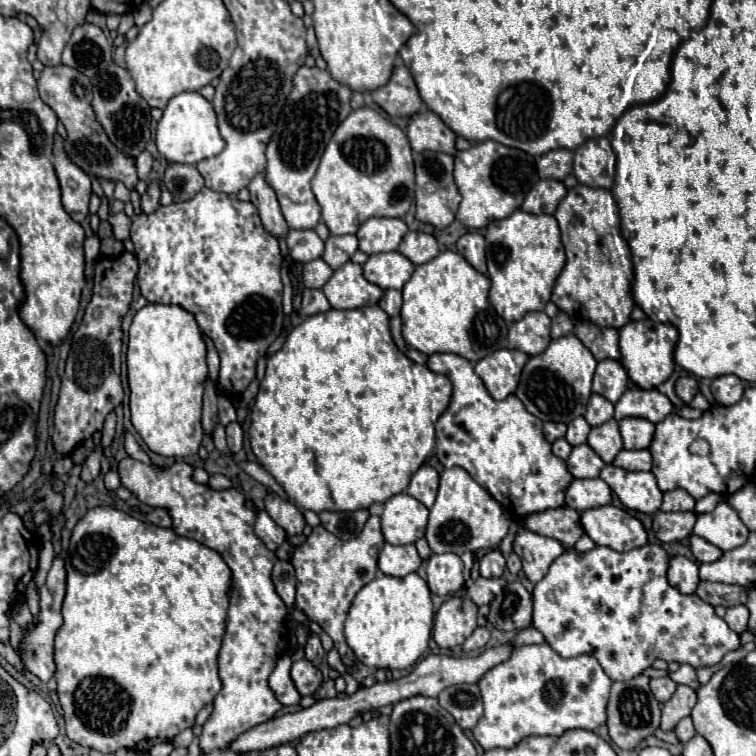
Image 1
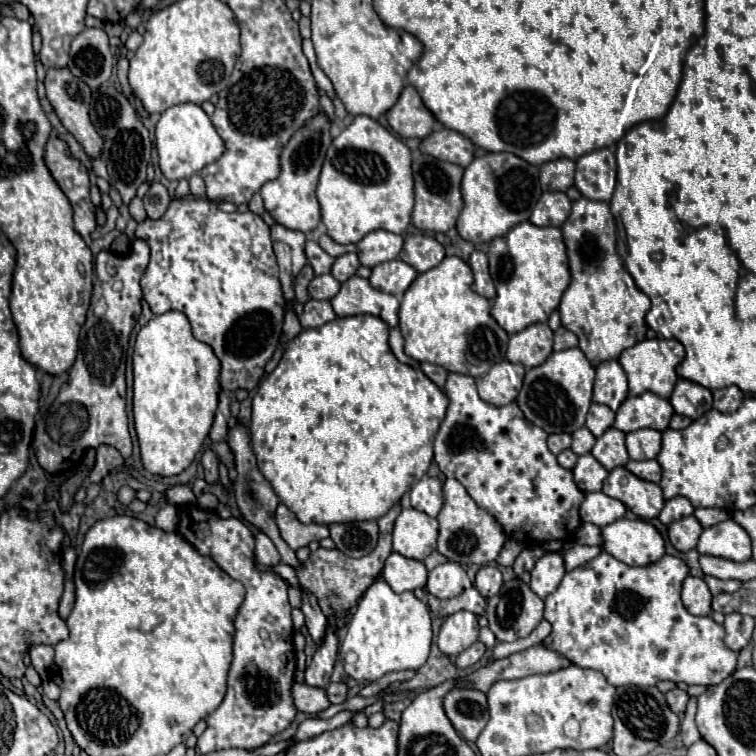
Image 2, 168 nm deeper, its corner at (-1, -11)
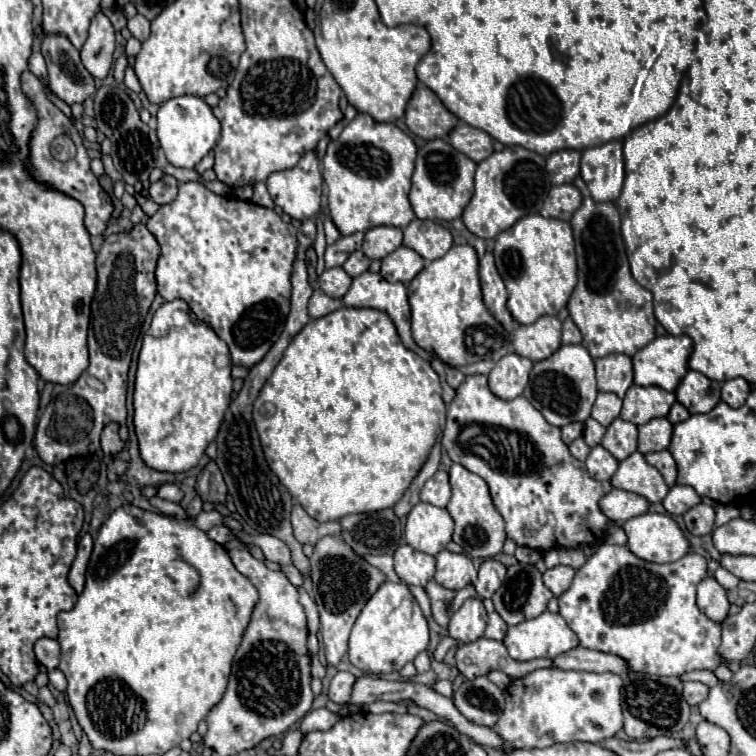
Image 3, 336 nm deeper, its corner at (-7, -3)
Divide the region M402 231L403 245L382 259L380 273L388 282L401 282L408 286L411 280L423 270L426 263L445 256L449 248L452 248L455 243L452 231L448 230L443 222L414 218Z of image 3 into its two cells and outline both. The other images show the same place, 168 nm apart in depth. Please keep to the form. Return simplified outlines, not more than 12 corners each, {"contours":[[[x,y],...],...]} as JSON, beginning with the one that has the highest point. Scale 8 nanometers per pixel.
{"contours":[[[414,218],[403,231],[403,245],[426,263],[452,248],[443,222]],[[401,245],[382,259],[388,282],[408,286],[426,260]]]}

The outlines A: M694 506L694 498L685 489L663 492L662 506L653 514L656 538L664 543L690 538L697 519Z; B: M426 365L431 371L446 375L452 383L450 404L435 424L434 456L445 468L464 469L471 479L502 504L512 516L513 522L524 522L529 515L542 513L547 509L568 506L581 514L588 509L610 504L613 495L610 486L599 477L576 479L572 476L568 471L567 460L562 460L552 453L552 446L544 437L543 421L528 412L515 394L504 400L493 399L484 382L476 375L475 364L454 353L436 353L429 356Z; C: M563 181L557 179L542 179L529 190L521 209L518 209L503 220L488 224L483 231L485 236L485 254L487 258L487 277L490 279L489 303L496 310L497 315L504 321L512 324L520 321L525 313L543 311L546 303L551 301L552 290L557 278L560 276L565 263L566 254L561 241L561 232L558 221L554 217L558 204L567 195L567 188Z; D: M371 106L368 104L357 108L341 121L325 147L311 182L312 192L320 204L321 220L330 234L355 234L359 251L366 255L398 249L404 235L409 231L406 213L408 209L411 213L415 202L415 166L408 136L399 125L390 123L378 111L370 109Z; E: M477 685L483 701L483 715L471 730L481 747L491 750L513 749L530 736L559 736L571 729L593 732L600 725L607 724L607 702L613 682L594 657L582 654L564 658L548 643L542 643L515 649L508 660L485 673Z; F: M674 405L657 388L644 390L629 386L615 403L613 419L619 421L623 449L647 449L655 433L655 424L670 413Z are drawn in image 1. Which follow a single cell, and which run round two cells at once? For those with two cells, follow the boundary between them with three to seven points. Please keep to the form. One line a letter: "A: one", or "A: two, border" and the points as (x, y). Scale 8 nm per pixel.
A: two, border (660, 510), (691, 510), (693, 512)
B: two, border (574, 477), (564, 493), (566, 505)
C: two, border (520, 209), (533, 213), (553, 214)
D: two, border (405, 219), (402, 217), (373, 216), (368, 218), (356, 230), (356, 233)
E: one
F: two, border (619, 421), (626, 416), (637, 416), (655, 423)

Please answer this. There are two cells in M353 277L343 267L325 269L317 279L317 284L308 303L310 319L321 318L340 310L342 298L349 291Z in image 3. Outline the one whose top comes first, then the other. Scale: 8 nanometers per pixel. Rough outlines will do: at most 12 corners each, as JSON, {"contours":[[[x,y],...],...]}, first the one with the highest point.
{"contours":[[[343,267],[325,269],[316,286],[331,298],[342,300],[353,277]],[[315,287],[308,303],[310,319],[340,310],[342,300]]]}

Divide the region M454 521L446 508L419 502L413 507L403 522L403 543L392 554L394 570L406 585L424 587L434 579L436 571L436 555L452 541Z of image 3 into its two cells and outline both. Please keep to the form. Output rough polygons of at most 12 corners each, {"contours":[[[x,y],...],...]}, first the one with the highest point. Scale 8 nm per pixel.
{"contours":[[[419,502],[403,542],[436,557],[452,541],[446,508]],[[406,542],[392,554],[406,585],[424,587],[434,579],[436,557]]]}

